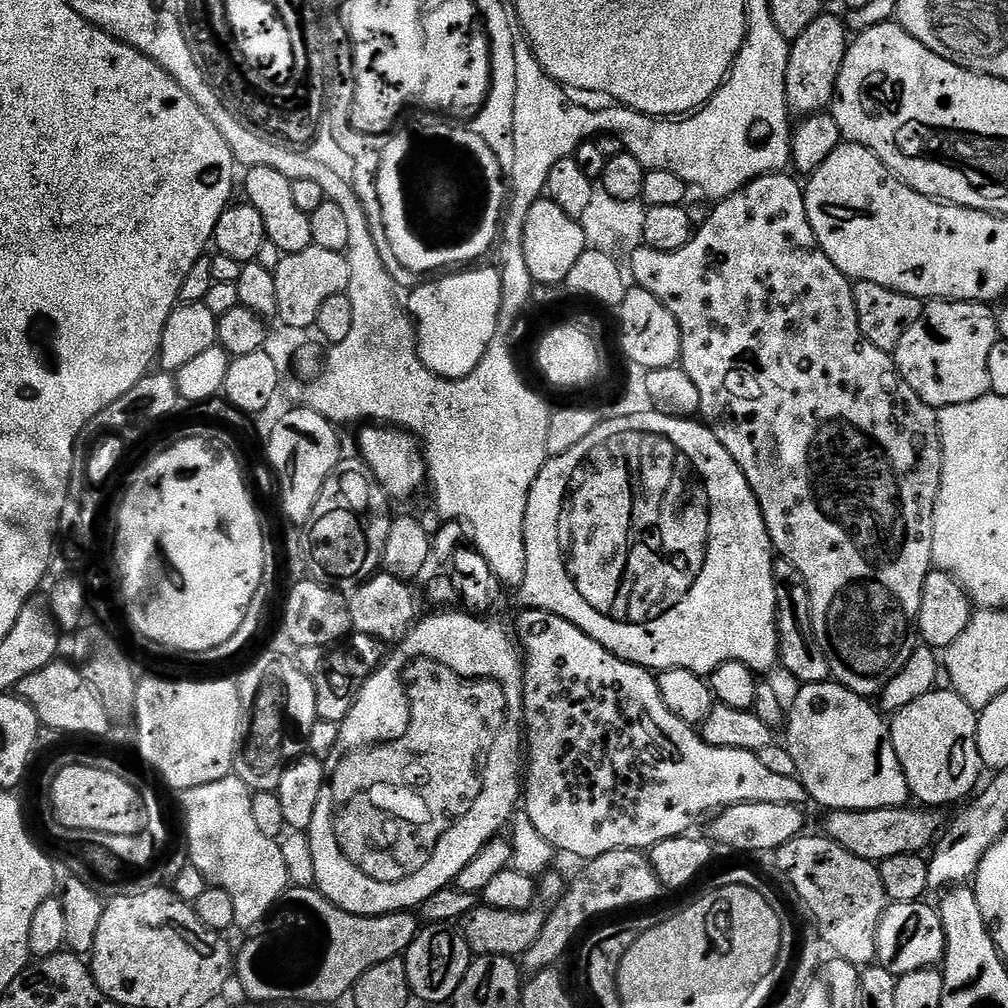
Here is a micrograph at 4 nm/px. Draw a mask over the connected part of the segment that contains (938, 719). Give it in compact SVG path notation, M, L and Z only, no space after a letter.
M940 691L927 692L922 698L910 702L910 706L900 709L890 720L894 754L898 754L898 762L906 774L908 791L915 799L917 796L921 800L917 801L924 806L956 803L956 805L959 805L965 798L971 797L981 783L982 765L978 754L978 742L976 741L977 709L970 707L954 691Z

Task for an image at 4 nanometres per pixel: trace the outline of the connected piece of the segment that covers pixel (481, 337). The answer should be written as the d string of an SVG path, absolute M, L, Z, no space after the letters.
M497 267L468 268L431 279L406 298L423 364L447 380L463 380L480 364L499 331L501 276Z

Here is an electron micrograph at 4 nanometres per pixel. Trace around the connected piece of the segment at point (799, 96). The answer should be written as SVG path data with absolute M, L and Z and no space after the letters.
M822 14L810 22L810 27L790 44L790 62L786 66L786 98L788 107L803 118L825 111L836 92L838 74L848 53L850 32L845 21L836 16Z

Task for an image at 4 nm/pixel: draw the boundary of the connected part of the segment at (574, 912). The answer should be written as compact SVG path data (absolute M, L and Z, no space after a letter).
M637 849L611 851L609 854L602 854L598 858L589 861L583 868L585 869L573 882L571 880L565 887L563 895L551 907L553 908L552 912L549 911L547 913L541 934L521 956L520 962L525 973L535 974L555 967L555 963L561 958L563 952L569 948L576 934L588 920L606 912L612 912L636 904L644 904L654 899L659 892L662 892L662 885L652 868L651 859Z

